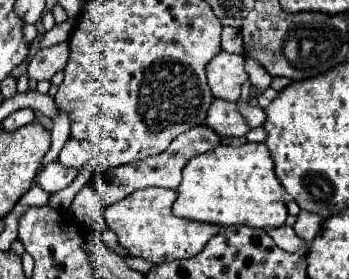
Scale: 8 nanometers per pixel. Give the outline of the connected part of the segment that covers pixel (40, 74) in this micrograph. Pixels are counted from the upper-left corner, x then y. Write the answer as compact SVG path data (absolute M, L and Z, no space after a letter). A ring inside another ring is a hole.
M57 43L53 47L39 49L39 53L31 59L27 75L35 81L49 81L57 71L61 71L69 57L69 45Z

